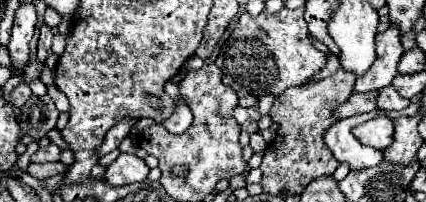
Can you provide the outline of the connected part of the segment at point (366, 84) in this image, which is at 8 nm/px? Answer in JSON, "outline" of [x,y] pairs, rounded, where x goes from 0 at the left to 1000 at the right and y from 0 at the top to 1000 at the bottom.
{"outline":[[[915,124],[906,163],[883,183],[883,302],[854,381],[836,391],[836,460],[887,450],[901,421],[915,421],[944,262],[948,243],[939,223],[939,153],[930,124]]]}

